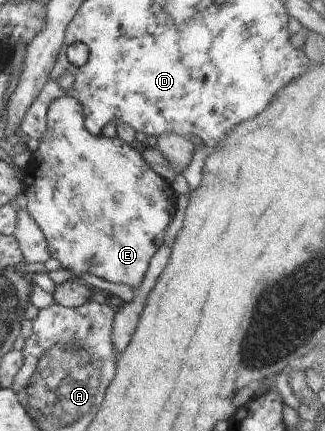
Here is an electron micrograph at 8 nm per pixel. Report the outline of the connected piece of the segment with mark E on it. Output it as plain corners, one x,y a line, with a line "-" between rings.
61,96
45,112
46,124
43,137
39,140
38,149
32,153
28,165
24,167
24,178
22,181
22,192
28,197
28,213
31,219
38,225
40,231
45,236
49,255
57,259
62,268
69,269
74,276
80,272
87,272
109,282
123,283
134,290
141,285
146,269
150,264
152,255
164,244
163,239
169,223
173,220
176,212
176,196
170,183
161,179
147,164
136,149
132,149
128,143
121,141
118,137
109,139
101,135
91,135
84,124
84,109
78,101
69,96

